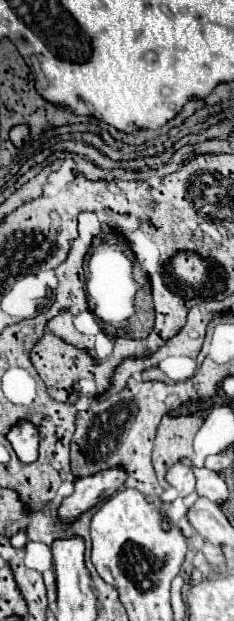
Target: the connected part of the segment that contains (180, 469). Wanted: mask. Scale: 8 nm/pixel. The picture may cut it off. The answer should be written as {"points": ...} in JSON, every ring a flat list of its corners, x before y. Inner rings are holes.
{"points":[[180,462,168,468,166,482,170,486,174,486,180,492,180,496,188,496,194,490,194,474,192,474,192,470,188,466,184,466]]}

